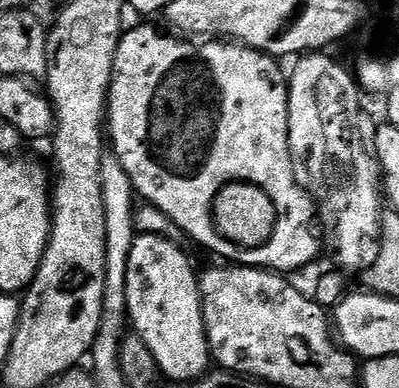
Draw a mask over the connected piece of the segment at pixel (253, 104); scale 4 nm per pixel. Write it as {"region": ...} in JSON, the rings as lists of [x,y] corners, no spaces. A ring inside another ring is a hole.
{"region":[[[144,22],[141,28],[129,27],[120,37],[120,45],[114,58],[112,67],[112,85],[108,87],[108,107],[106,109],[106,132],[110,137],[111,151],[120,160],[120,165],[126,170],[130,178],[135,195],[141,201],[158,206],[162,214],[166,214],[178,225],[185,237],[197,240],[204,248],[225,256],[225,261],[236,266],[249,268],[267,268],[281,274],[292,274],[299,268],[304,268],[320,252],[320,236],[316,233],[318,209],[316,201],[308,195],[303,184],[300,183],[296,169],[292,163],[292,156],[288,153],[288,85],[286,72],[279,68],[277,61],[266,52],[259,52],[257,48],[247,48],[245,44],[235,42],[204,42],[201,48],[188,48],[189,41],[167,36],[156,28],[151,28]],[[248,184],[257,184],[264,191],[266,199],[272,203],[276,211],[276,225],[272,228],[268,240],[260,240],[256,244],[256,192],[248,188]]]}

